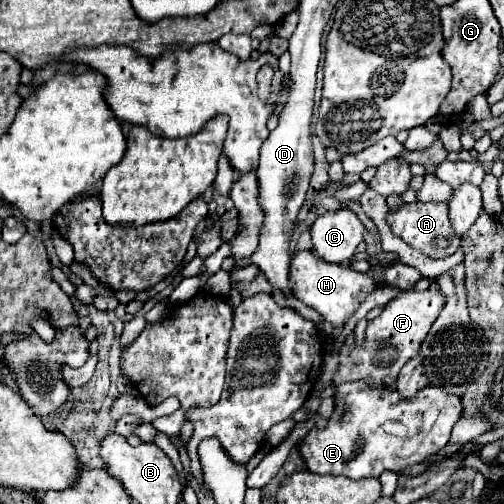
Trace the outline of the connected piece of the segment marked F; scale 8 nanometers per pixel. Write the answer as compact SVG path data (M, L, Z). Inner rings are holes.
M408 290L400 292L394 300L384 306L384 312L368 322L364 346L344 346L340 352L340 366L334 376L334 384L364 380L370 386L382 388L396 382L402 366L420 352L420 344L428 334L430 326L444 310L448 296L442 290Z

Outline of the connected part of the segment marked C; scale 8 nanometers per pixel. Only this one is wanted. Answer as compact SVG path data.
M348 208L318 216L310 230L314 252L322 260L336 264L346 264L354 256L356 246L364 240L364 232L366 228L356 212Z

